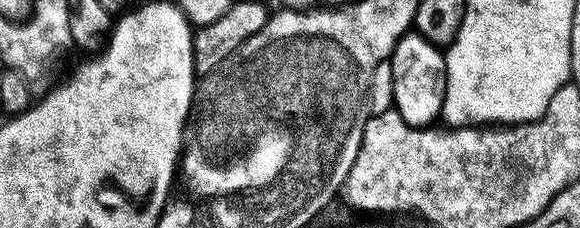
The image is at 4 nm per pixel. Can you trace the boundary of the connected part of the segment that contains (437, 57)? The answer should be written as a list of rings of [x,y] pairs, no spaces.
[[[409,31],[401,37],[396,49],[391,55],[392,74],[394,75],[394,108],[406,119],[408,125],[428,127],[432,121],[441,116],[444,108],[444,78],[445,54],[437,46],[429,43],[425,37],[415,31]]]

